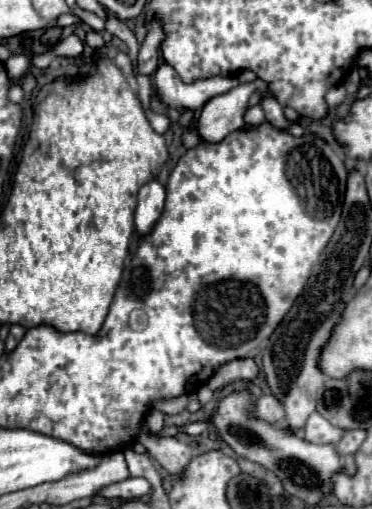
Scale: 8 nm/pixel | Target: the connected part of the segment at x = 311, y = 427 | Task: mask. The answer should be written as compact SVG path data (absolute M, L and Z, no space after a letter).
M313 412L303 428L305 440L315 442L315 444L331 444L331 442L337 444L343 434L345 434L343 428L329 424L329 420L325 420L319 412Z

